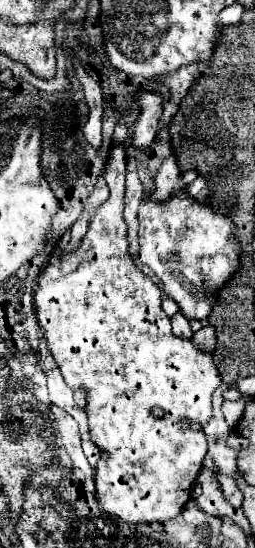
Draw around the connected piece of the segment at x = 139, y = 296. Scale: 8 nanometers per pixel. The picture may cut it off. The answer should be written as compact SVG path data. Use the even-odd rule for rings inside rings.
M114 145L104 167L110 199L96 211L80 249L70 257L58 259L50 267L44 267L34 285L34 309L40 325L46 327L44 339L58 369L62 371L64 381L72 389L86 389L86 415L92 441L110 455L108 459L98 461L94 475L100 507L126 523L164 523L178 517L192 497L192 487L208 449L204 425L212 417L212 393L220 387L222 379L212 361L212 355L200 353L188 339L176 337L170 331L170 319L160 307L160 287L132 263L126 241L126 223L122 215L124 175L126 151L122 145ZM152 407L162 407L164 417L152 417ZM182 417L194 423L186 431L180 431L178 427Z

